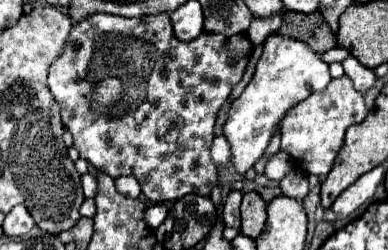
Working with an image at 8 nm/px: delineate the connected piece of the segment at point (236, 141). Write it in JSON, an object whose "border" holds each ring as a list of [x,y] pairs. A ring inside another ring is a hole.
{"border":[[[272,35],[264,43],[264,53],[256,65],[256,73],[242,95],[232,103],[228,121],[224,125],[224,137],[232,149],[232,167],[236,173],[246,173],[264,155],[270,137],[278,129],[282,117],[296,103],[304,101],[314,91],[322,91],[330,83],[328,65],[308,49],[302,41],[284,35]]]}

